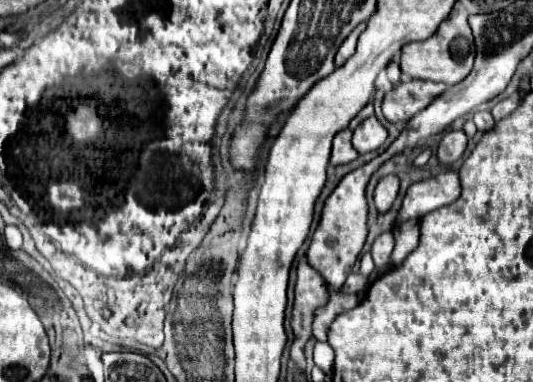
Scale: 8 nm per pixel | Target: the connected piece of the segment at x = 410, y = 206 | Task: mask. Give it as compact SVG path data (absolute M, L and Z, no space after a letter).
M443 171L435 177L419 181L409 187L397 223L405 219L419 219L439 207L453 203L461 193L459 175L455 171Z

